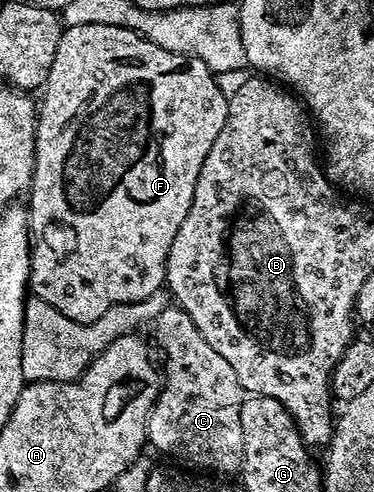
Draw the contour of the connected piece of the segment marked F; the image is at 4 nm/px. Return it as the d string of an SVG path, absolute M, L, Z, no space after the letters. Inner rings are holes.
M71 26L62 32L59 47L55 50L55 63L51 63L51 71L40 94L41 101L39 97L33 179L27 190L27 208L31 259L29 288L34 294L44 295L43 300L67 319L82 323L94 321L115 305L131 305L134 301L145 301L150 293L158 292L165 285L165 260L169 248L183 219L187 219L203 159L207 159L207 151L211 151L211 143L215 143L219 131L223 131L223 123L229 114L229 97L217 86L216 80L218 81L218 78L203 59L164 50L151 39L127 27Z

